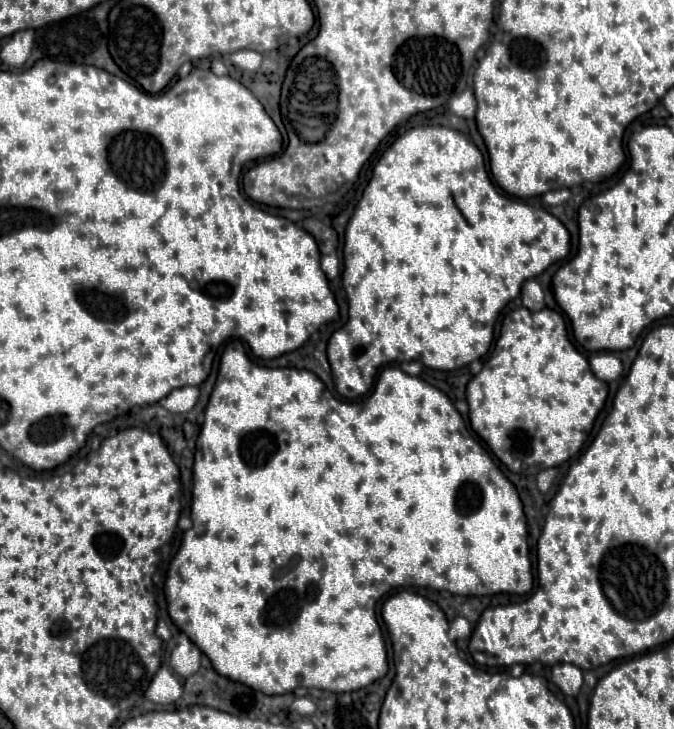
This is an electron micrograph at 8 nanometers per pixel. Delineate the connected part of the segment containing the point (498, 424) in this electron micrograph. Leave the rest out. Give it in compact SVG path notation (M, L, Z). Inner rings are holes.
M517 308L505 314L493 354L485 362L483 370L467 384L469 420L473 432L511 472L525 476L539 474L541 470L555 468L573 458L589 438L605 398L607 382L599 380L591 372L587 358L581 356L569 342L563 316L549 308L539 312Z

